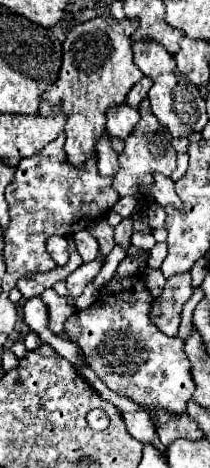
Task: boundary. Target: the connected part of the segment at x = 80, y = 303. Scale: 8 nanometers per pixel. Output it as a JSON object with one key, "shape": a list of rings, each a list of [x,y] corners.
{"shape":[[[89,283],[82,294],[75,300],[75,306],[78,310],[83,310],[95,303],[98,299],[98,291]]]}

